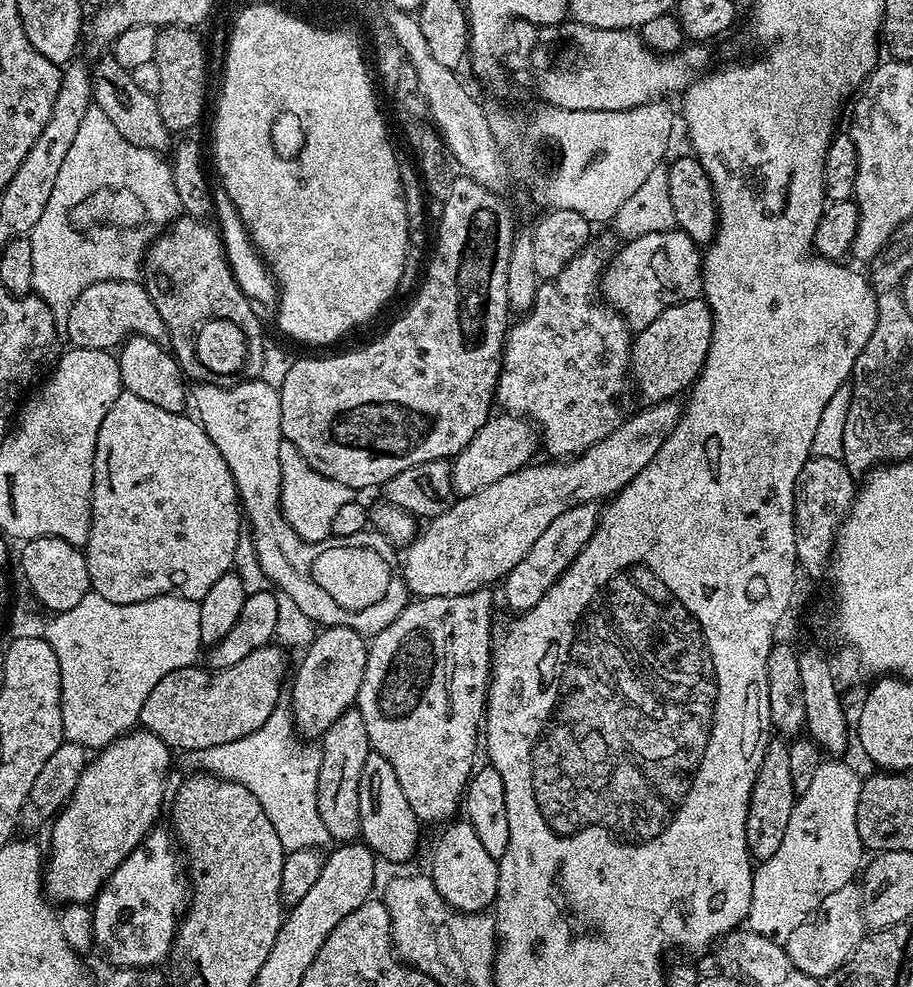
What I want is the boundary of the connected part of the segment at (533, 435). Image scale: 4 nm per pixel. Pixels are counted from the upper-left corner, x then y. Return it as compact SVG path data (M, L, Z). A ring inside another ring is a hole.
M516 414L493 415L470 438L470 442L451 461L452 491L457 497L469 496L478 490L486 490L498 478L506 478L506 474L514 474L518 469L525 467L538 452L538 432L527 419Z

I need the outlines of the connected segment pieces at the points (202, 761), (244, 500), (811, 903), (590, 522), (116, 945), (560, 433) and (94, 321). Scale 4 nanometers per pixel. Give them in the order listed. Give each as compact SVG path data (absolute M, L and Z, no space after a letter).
M277 706L270 718L266 718L266 722L254 730L254 734L246 734L246 738L238 738L222 746L189 752L186 759L196 767L193 769L201 773L221 776L223 780L233 780L246 786L250 794L258 798L262 810L266 810L266 818L274 822L274 830L278 830L285 853L324 850L333 843L333 839L330 830L326 830L322 823L322 814L318 814L321 749L312 744L315 743L298 738L291 711L287 707Z
M240 378L235 382L196 382L190 388L190 404L200 424L210 434L210 442L218 446L218 454L226 458L230 474L236 483L236 495L240 501L243 519L252 528L254 550L262 570L279 591L294 598L295 605L312 620L316 626L346 626L359 632L365 638L386 630L394 618L410 603L408 585L404 583L398 567L397 549L375 530L365 530L349 536L332 536L313 544L303 540L286 522L280 508L282 494L282 462L278 460L278 450L284 441L282 434L282 406L277 388L259 378Z
M832 758L827 762L821 762L818 770L814 770L810 787L797 795L794 810L790 810L790 823L786 826L786 834L782 837L778 850L774 850L770 858L755 865L746 924L753 932L772 939L776 944L787 945L790 934L794 934L798 926L811 920L813 912L820 909L821 902L830 898L830 894L842 890L842 886L853 883L865 863L866 849L858 838L858 794L862 776L859 776L850 765L840 763L844 762Z
M595 503L574 506L566 510L566 514L558 514L550 526L538 537L538 542L530 546L530 551L510 574L504 577L502 589L504 588L504 600L513 608L513 613L523 614L529 612L535 604L554 586L554 582L574 562L574 558L590 542L598 523L598 508Z
M157 826L148 833L118 870L110 874L91 905L92 936L117 969L151 969L163 965L172 950L176 925L186 911L188 888L182 856L173 833L164 828Z
M609 236L589 239L583 250L562 270L562 274L553 280L543 281L532 308L517 319L520 320L517 324L515 321L509 327L504 338L495 403L504 407L501 409L527 417L542 433L543 451L545 448L552 458L571 458L578 452L585 452L626 419L624 403L628 400L628 388L630 392L633 337L620 313L613 312L598 299L600 274L608 267L618 248L617 241Z
M107 280L82 290L68 319L66 339L71 347L112 350L129 336L145 336L161 342L168 339L166 322L162 322L162 314L158 314L158 306L154 306L143 283L136 280Z

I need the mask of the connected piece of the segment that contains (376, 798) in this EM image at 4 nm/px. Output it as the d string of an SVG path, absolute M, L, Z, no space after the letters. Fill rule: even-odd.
M369 751L366 763L360 771L358 786L358 818L360 819L359 839L367 844L381 861L389 860L392 864L404 864L416 852L420 844L420 828L422 821L410 810L410 802L406 802L406 794L402 794L402 786L390 762L382 758L382 754Z

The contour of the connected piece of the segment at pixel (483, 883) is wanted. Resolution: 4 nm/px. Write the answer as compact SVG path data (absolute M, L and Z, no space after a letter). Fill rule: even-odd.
M467 822L456 823L449 823L445 827L449 828L436 840L436 849L432 852L430 877L438 892L444 896L446 903L451 904L457 911L483 913L486 908L484 904L491 905L498 890L500 866L494 862L494 858L487 850L482 850L482 841L478 839L478 834L474 834L474 826L470 826Z

